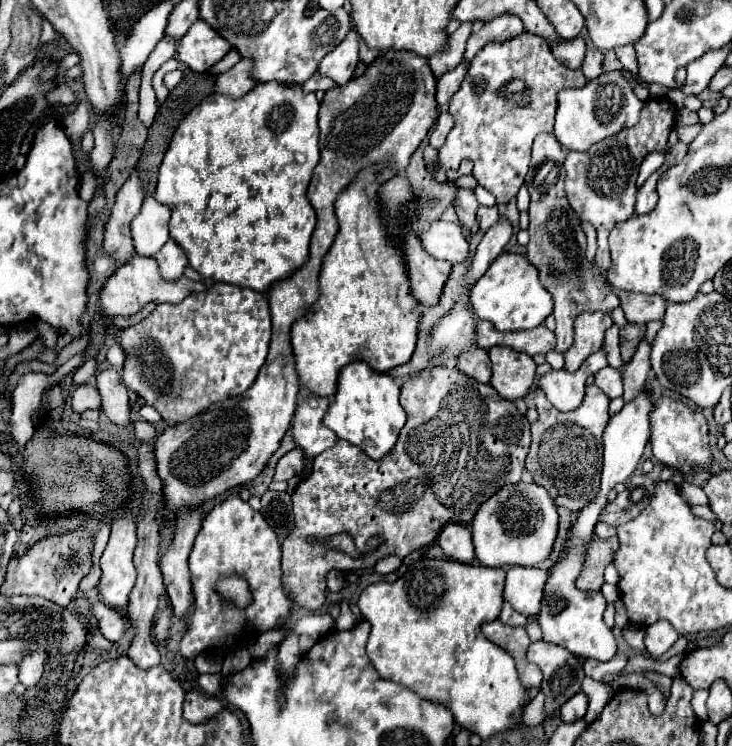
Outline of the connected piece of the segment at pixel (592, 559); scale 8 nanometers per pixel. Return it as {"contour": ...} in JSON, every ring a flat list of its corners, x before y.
{"contour":[[613,536,613,538,607,538,607,540,601,540,601,538,593,538,589,548,587,548,587,554,585,554,585,562,583,562,583,570,577,578,577,588,583,590,583,592,597,592,601,590,603,586,603,570,605,566,613,560,613,554,617,552,619,548,619,540]]}

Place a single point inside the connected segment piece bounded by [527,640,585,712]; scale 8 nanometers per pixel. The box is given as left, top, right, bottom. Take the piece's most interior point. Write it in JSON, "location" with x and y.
{"location":[562,672]}

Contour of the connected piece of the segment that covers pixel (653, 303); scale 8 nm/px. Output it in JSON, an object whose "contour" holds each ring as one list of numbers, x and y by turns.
{"contour":[[617,290,621,308,631,324,647,324,651,320,663,320,667,302,661,296,633,294,627,290]]}

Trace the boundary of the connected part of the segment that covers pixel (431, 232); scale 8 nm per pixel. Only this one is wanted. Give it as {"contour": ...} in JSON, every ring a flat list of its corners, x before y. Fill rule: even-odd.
{"contour":[[435,220,427,232,419,234,423,248,433,256,449,262,463,262,469,258,469,240,461,224]]}

